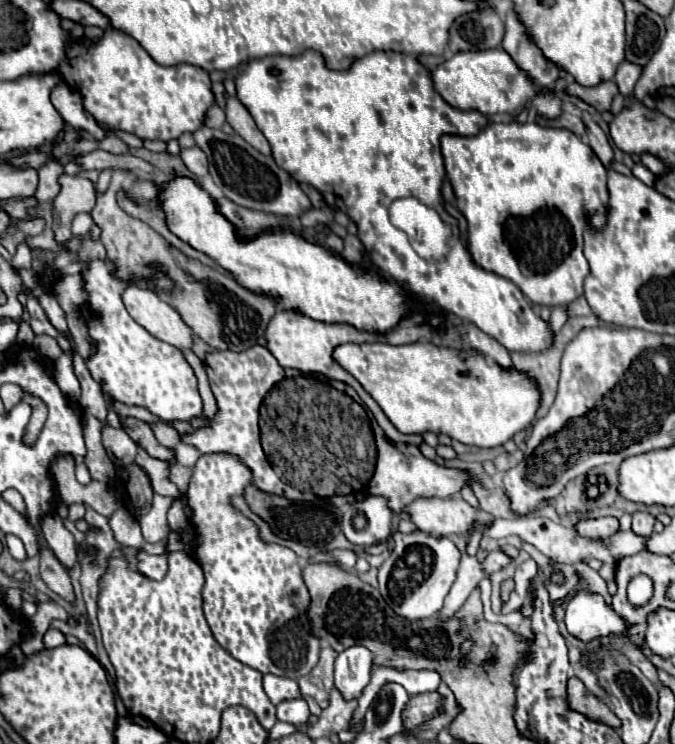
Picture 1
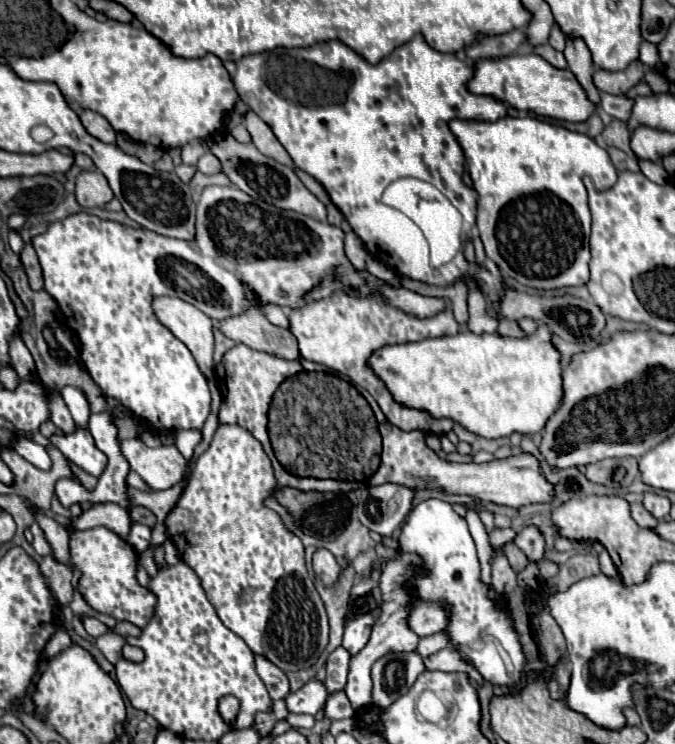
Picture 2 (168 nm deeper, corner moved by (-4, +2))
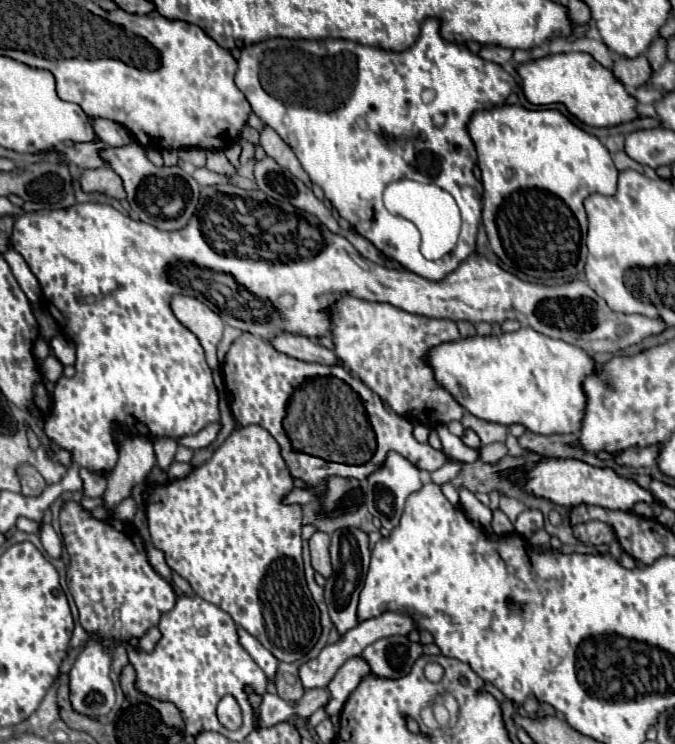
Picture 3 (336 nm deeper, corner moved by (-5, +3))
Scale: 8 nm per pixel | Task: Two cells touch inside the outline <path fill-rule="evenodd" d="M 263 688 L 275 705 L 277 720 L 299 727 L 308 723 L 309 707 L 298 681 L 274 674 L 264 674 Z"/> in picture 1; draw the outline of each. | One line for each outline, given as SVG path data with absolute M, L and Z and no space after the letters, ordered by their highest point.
M264 674L263 688L274 705L303 696L298 681L291 680L291 678L274 676L274 674Z
M305 696L279 702L279 704L275 705L275 709L278 721L293 724L294 727L308 723L308 718L310 718L309 707Z

